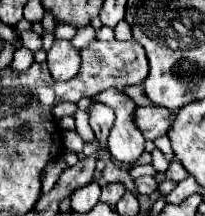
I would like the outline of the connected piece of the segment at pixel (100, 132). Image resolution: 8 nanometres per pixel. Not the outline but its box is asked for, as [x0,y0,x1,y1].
[89,104,115,146]

